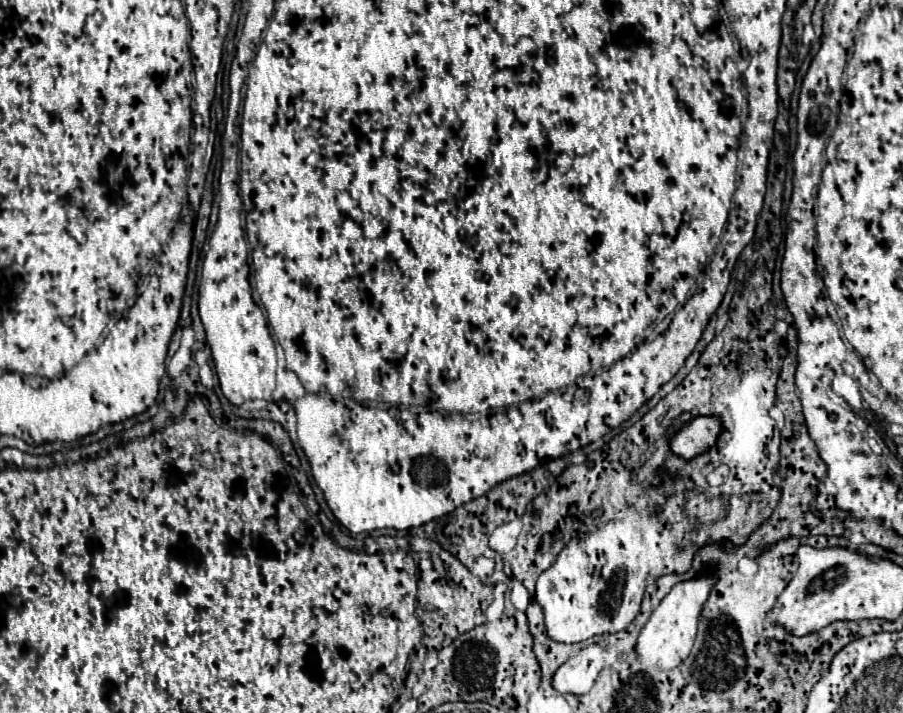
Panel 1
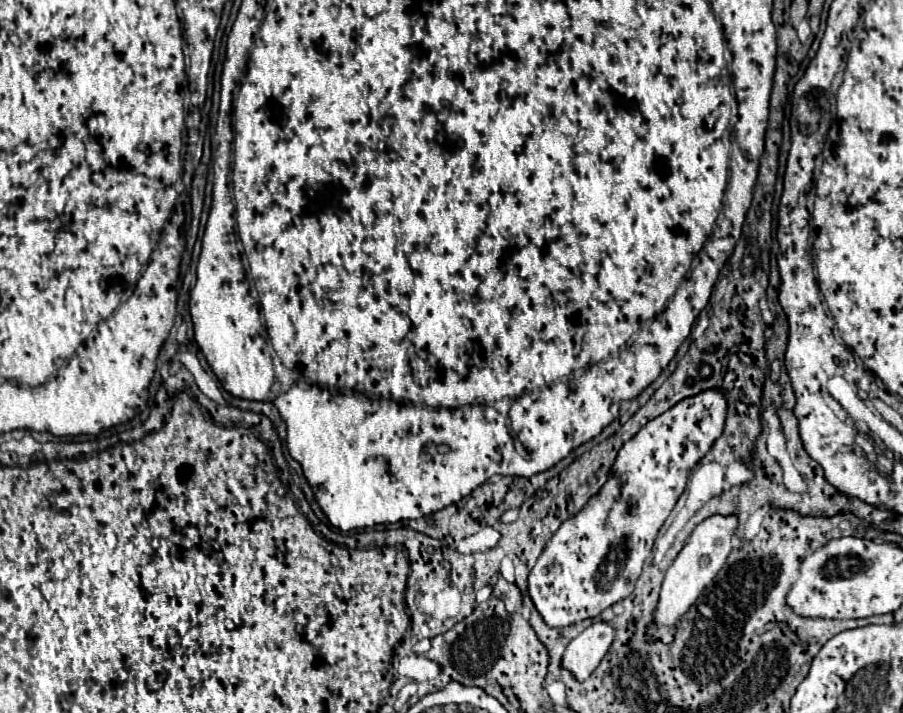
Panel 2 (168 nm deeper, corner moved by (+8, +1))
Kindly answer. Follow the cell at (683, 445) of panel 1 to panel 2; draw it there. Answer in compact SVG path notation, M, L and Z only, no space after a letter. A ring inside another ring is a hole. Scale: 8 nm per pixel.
M706 390L650 420L622 446L612 466L614 476L580 514L554 532L528 576L530 598L550 628L596 618L632 594L660 526L686 488L688 472L722 434L724 418L724 396Z

